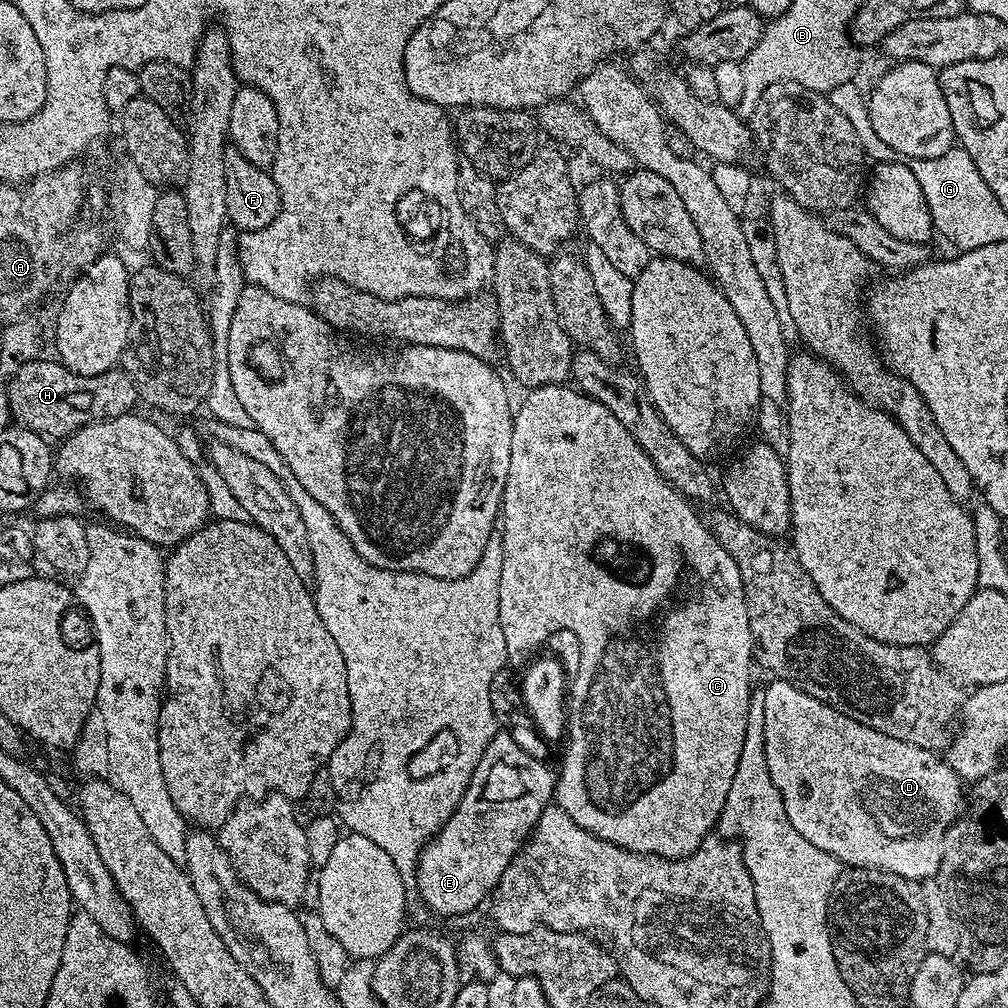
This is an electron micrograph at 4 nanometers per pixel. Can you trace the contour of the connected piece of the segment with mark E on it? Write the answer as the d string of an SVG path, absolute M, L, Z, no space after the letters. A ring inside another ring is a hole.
M497 731L486 746L481 761L476 764L468 789L464 791L454 814L450 814L447 822L422 850L414 887L420 891L426 907L433 908L440 916L464 916L491 897L502 874L506 874L506 866L510 866L520 851L520 845L532 835L532 828L538 822L542 810L553 803L556 776L548 766L545 761L526 754L526 750L522 750L508 732Z

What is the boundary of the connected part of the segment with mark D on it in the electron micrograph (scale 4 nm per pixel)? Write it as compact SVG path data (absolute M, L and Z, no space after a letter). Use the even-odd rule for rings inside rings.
M773 679L764 693L764 749L766 750L766 766L774 786L780 791L786 814L790 824L806 842L814 842L818 850L826 850L826 854L836 857L841 865L854 868L881 868L887 872L898 874L902 878L928 882L940 871L942 862L942 841L946 838L949 826L961 815L966 804L966 788L955 772L937 753L926 750L922 746L914 746L910 742L902 742L898 738L890 738L886 734L878 734L878 730L870 730L870 726L862 726L862 722L854 722L854 718L846 718L829 704L823 704L818 698L798 690L790 682Z

